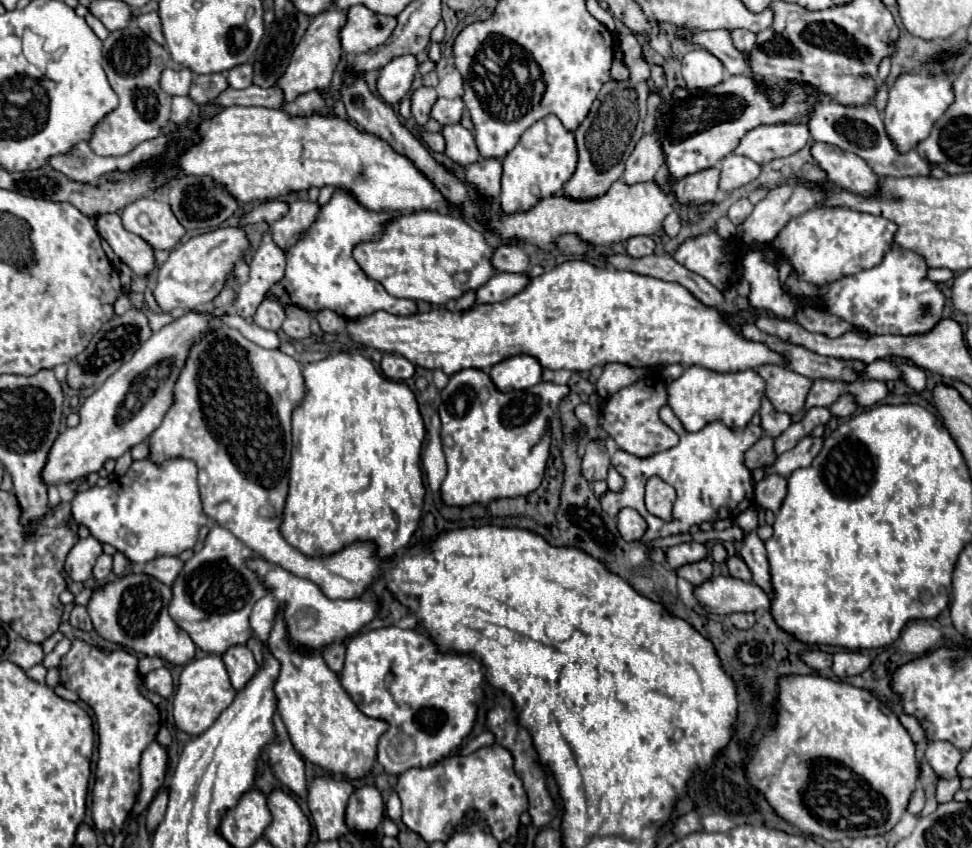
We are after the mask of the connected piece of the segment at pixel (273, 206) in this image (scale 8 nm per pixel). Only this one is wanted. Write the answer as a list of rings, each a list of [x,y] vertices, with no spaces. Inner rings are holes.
[[[270,199],[270,201],[260,203],[254,211],[246,213],[244,215],[244,223],[260,223],[260,221],[266,221],[268,225],[272,225],[274,221],[282,219],[288,213],[288,209],[290,209],[290,205],[286,201]]]

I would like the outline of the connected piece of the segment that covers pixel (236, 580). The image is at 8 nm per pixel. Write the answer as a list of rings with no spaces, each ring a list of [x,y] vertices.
[[[210,521],[210,533],[204,541],[204,547],[186,561],[182,573],[172,585],[172,619],[192,637],[196,647],[206,653],[224,653],[228,647],[246,643],[252,635],[248,627],[248,615],[254,603],[266,593],[258,583],[256,575],[248,571],[246,559],[252,557],[252,551],[238,541],[228,529]]]

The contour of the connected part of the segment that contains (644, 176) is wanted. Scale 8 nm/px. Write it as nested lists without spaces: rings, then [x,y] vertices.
[[[652,131],[638,141],[636,149],[632,151],[626,163],[626,171],[622,179],[626,185],[652,181],[656,171],[662,167],[662,163],[664,163],[664,153],[660,147],[660,139],[656,131]]]

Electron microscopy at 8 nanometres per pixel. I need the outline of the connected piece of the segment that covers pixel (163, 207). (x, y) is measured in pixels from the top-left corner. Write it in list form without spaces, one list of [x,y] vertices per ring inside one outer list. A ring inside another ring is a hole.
[[[142,197],[124,207],[122,223],[154,249],[172,249],[184,235],[184,227],[180,227],[168,203],[156,197]]]

